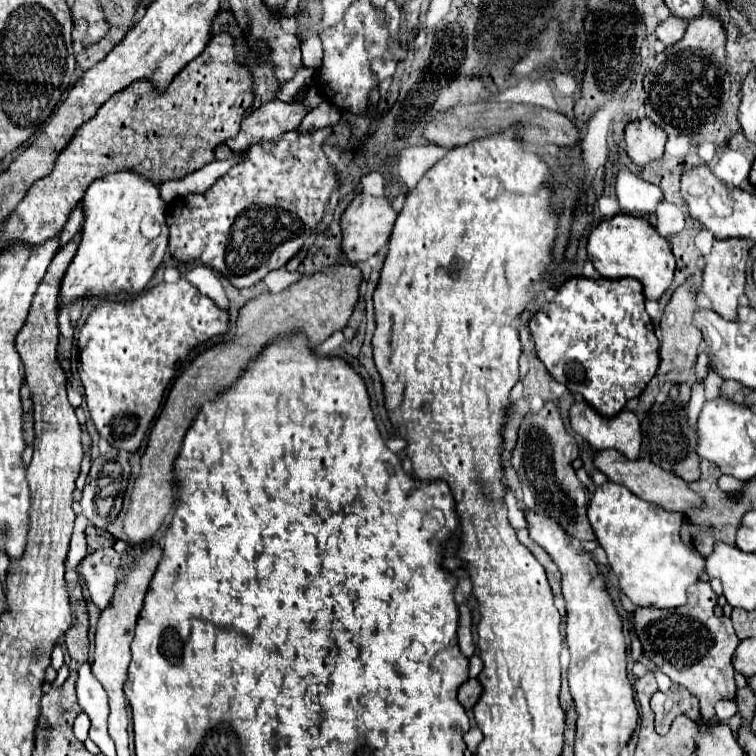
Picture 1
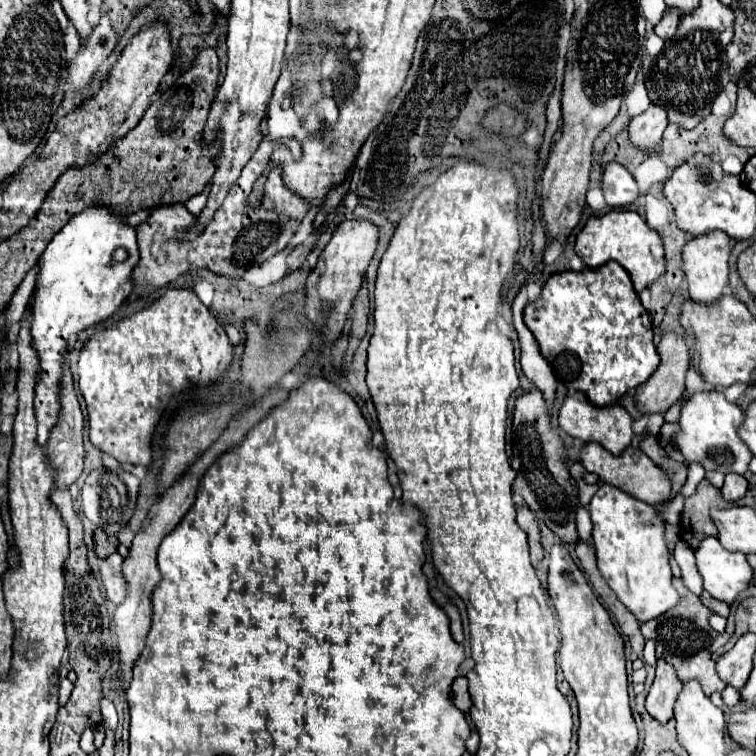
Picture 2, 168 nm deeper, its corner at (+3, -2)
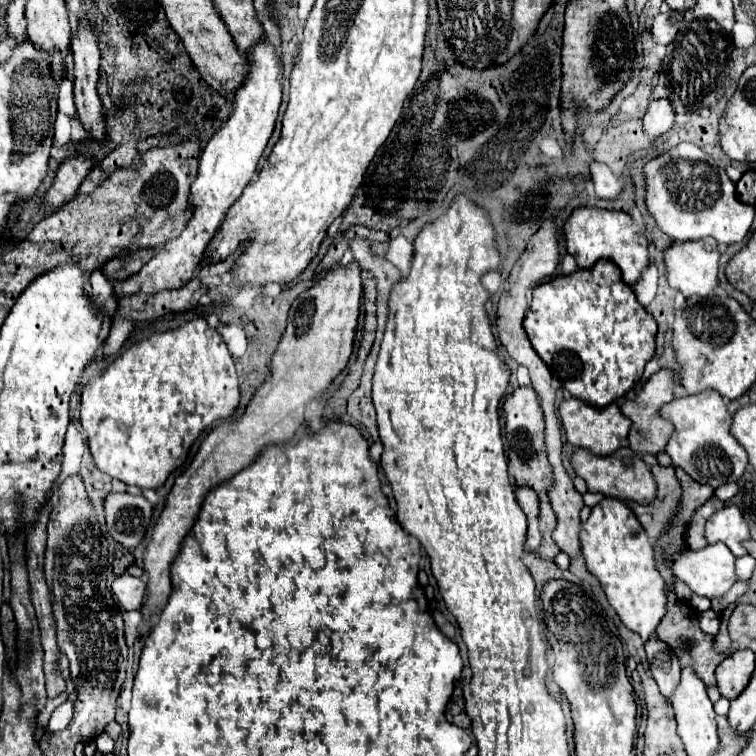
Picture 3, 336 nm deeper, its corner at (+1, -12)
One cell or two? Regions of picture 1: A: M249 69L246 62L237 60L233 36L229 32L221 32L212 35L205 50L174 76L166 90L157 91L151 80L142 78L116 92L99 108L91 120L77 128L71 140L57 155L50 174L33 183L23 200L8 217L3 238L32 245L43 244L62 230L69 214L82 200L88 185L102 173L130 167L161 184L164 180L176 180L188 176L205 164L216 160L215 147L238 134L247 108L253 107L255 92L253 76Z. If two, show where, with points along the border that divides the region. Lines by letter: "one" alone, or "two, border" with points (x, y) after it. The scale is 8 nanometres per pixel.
A: one

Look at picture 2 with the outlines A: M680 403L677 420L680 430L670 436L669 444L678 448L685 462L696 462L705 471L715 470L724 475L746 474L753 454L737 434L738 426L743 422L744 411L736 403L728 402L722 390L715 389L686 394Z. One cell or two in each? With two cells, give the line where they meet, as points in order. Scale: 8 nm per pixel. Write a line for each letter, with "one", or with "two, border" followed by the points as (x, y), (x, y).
A: one

